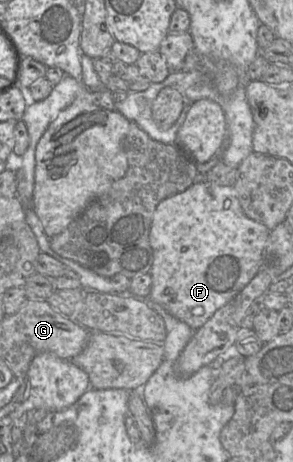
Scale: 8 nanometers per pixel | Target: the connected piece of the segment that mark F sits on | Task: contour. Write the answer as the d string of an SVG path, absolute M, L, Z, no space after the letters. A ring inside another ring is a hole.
M197 179L185 191L162 200L154 212L149 233L153 251L149 273L152 277L150 300L193 330L199 329L260 270L268 235L269 230L265 225L244 214L233 187Z

